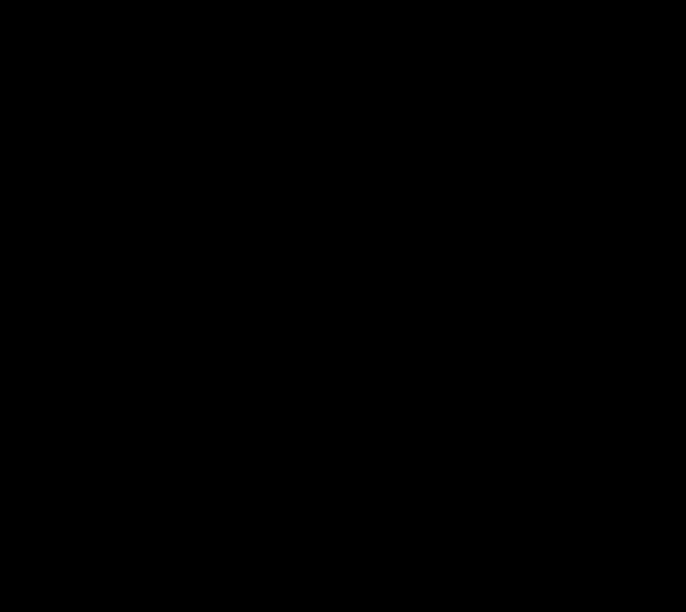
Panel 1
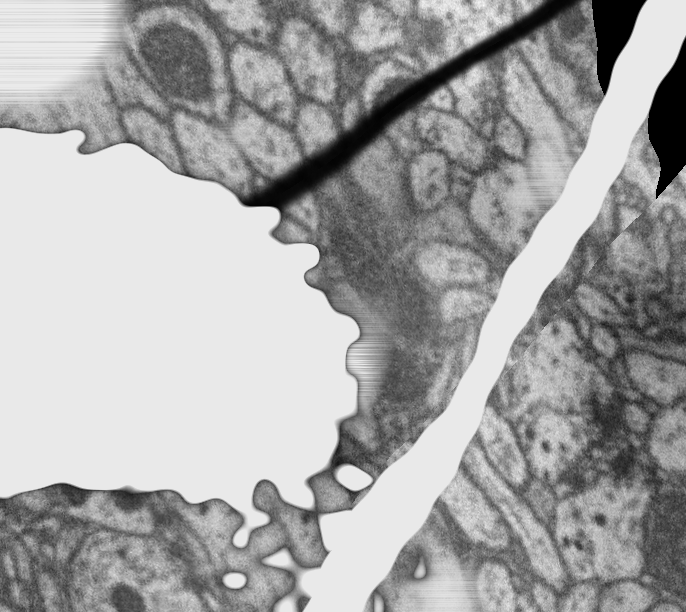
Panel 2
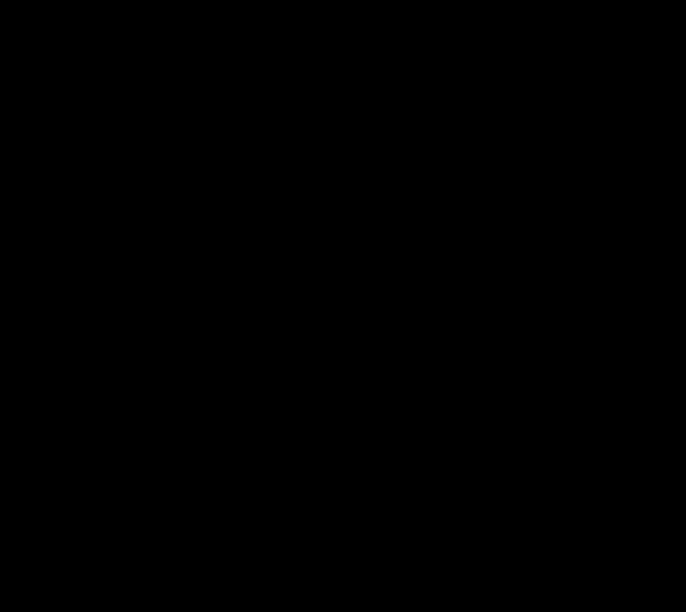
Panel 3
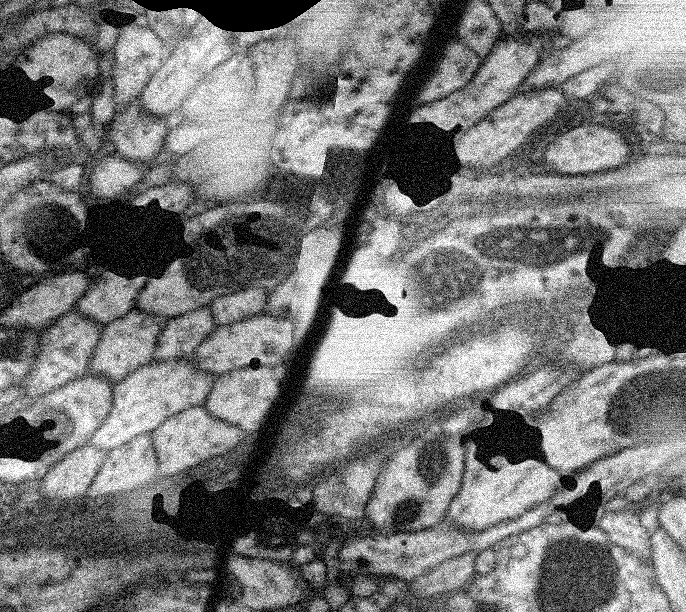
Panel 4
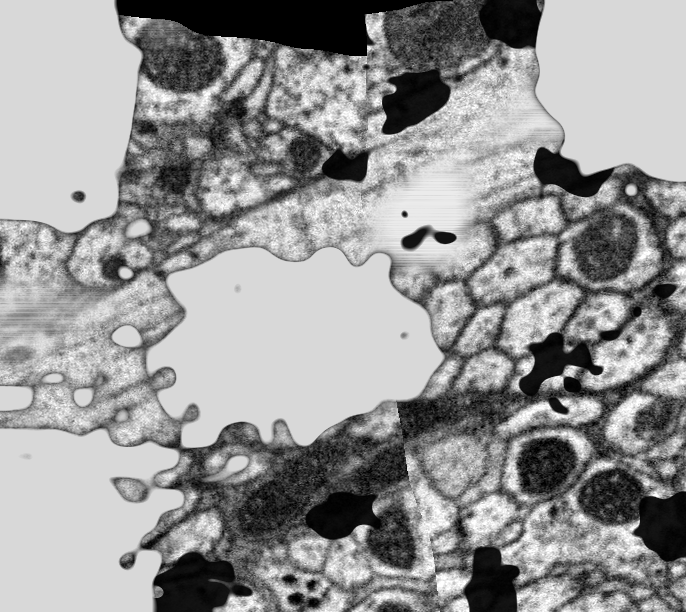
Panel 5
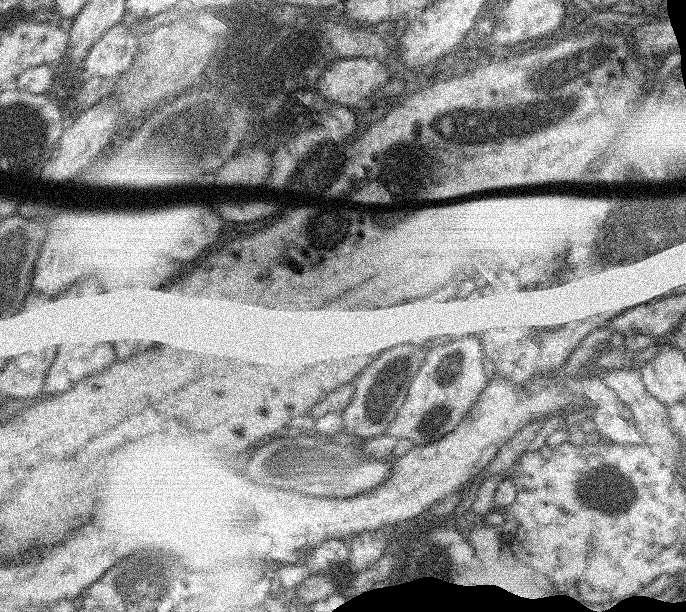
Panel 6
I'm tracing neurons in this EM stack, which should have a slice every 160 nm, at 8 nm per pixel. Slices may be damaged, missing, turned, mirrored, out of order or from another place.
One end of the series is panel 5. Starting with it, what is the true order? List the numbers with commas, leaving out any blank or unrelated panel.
5, 2, 6, 4

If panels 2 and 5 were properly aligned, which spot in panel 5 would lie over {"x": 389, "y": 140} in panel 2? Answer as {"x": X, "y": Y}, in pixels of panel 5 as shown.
{"x": 458, "y": 486}

